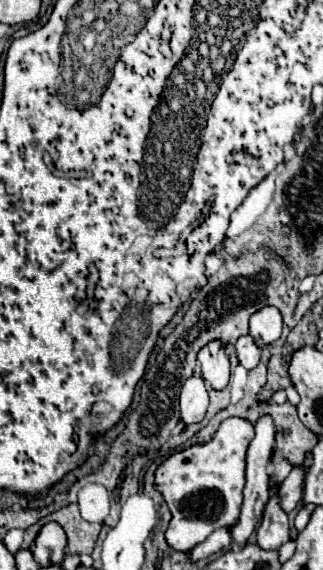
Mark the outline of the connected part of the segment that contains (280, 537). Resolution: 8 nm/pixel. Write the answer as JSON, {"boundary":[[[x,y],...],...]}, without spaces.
{"boundary":[[[274,496],[268,500],[262,524],[258,526],[258,546],[262,550],[278,550],[288,540],[290,540],[288,518],[282,512],[282,508],[278,508],[278,498]]]}

